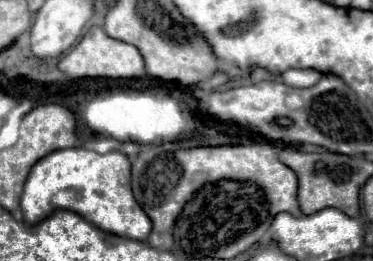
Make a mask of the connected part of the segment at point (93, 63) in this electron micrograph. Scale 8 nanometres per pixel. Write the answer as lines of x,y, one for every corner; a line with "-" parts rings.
94,25
90,31
82,37
82,41
70,49
70,53
62,55
58,61
58,69
68,73
72,79
82,77
108,77
108,79
132,79
142,77
144,71
144,59
140,57
140,51
134,45
128,45
124,41
116,41
104,33
102,27

